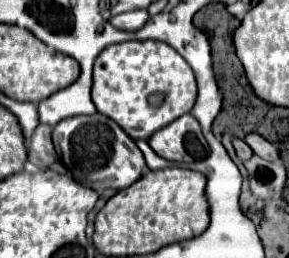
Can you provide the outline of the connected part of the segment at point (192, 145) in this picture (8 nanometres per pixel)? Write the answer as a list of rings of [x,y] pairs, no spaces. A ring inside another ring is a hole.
[[[189,113],[181,115],[165,129],[159,129],[155,135],[149,137],[147,143],[159,157],[175,163],[193,163],[197,159],[203,159],[209,151],[197,119]]]

